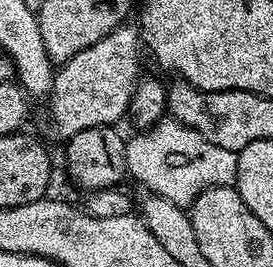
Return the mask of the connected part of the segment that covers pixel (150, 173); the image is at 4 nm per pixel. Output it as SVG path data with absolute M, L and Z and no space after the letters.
M162 119L149 129L137 131L125 143L128 176L146 185L149 193L159 195L182 207L193 204L203 191L220 185L233 185L237 179L237 153L203 139L199 131L181 121Z

